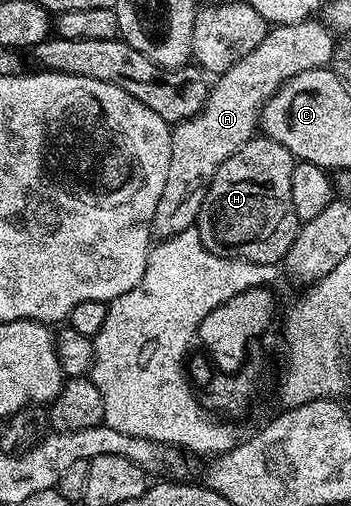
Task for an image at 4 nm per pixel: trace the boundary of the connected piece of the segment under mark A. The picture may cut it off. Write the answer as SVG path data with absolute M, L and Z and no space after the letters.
M322 20L275 25L267 29L264 40L260 40L260 44L256 44L244 60L217 75L202 111L177 123L171 134L169 131L172 156L168 164L168 180L164 180L164 192L160 196L160 204L156 204L152 223L153 233L159 239L170 238L197 223L206 189L216 176L218 166L255 137L260 126L262 105L292 76L305 70L329 67L335 41L335 31Z

